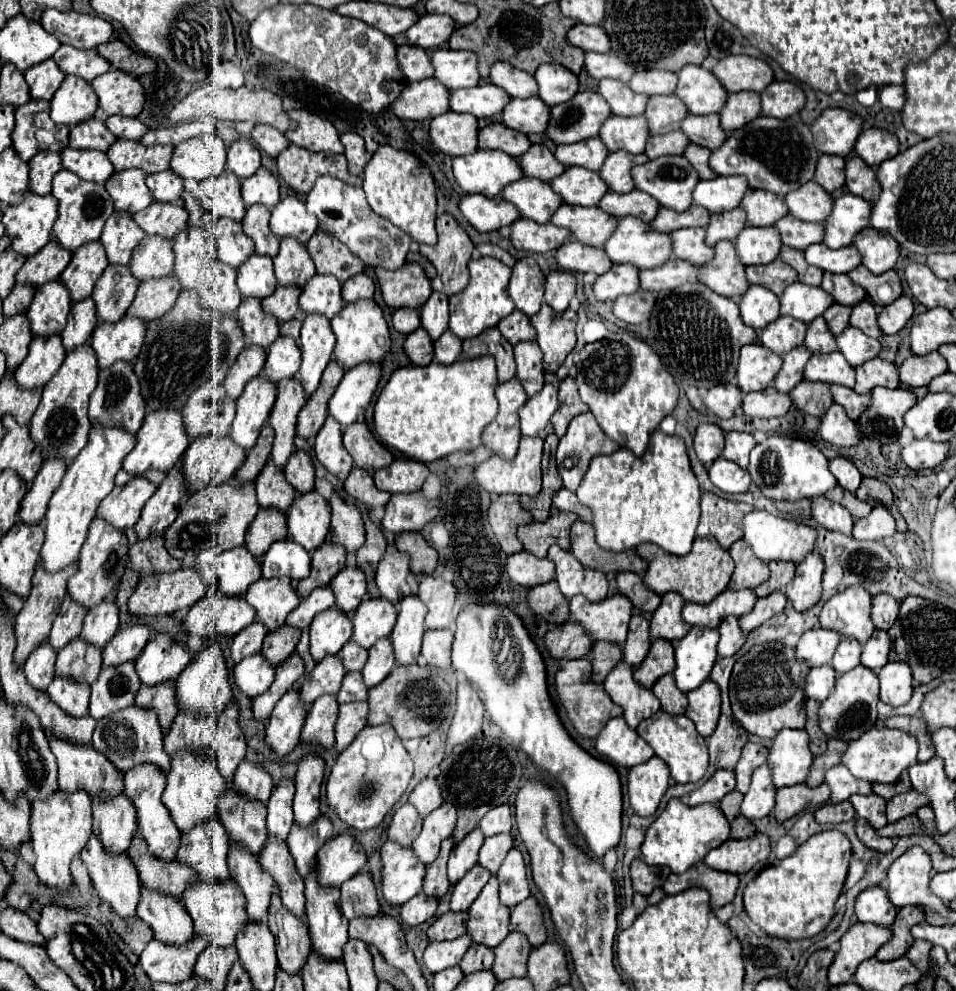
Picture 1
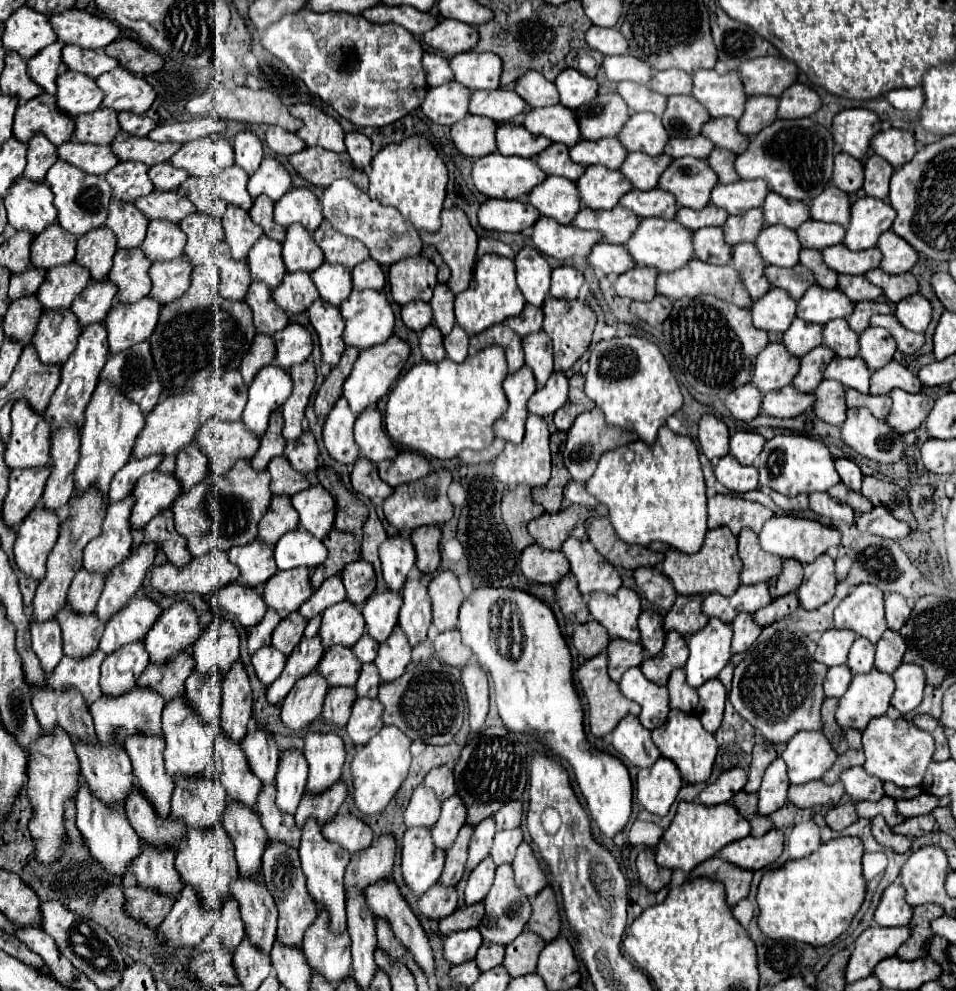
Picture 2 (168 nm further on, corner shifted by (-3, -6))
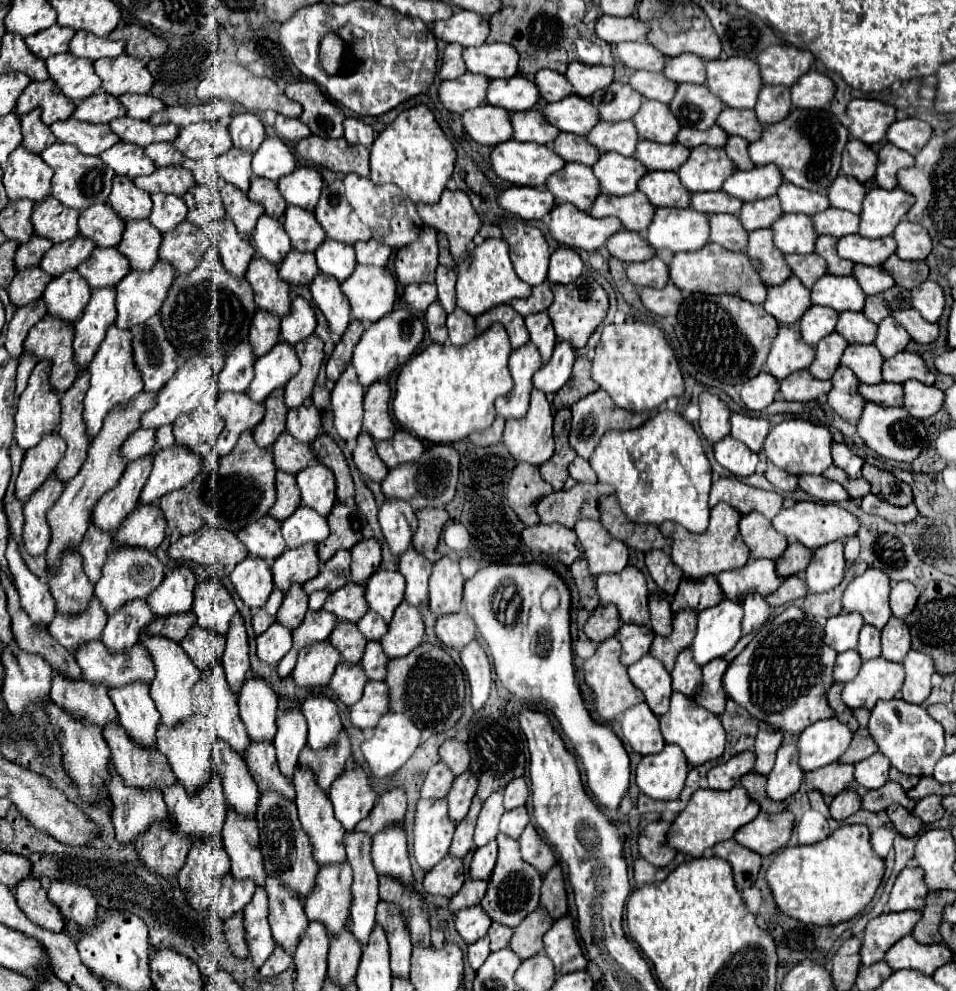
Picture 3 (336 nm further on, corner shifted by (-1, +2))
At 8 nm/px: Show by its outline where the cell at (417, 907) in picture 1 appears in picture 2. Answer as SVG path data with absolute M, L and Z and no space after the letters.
M440 883L432 885L420 899L418 899L420 913L430 919L442 919L456 911L458 907L458 893L456 887L444 887Z

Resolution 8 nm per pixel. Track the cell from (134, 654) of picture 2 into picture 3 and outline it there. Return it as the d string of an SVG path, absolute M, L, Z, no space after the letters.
M130 601L112 617L108 617L102 643L110 653L128 651L138 643L144 627L148 627L152 619L154 615L150 613L146 601Z

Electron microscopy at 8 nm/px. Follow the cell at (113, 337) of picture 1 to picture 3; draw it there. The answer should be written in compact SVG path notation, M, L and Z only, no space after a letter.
M158 261L150 271L142 273L142 271L130 271L130 275L126 275L118 285L116 285L116 311L118 311L118 317L114 321L116 327L120 329L130 329L134 325L140 325L144 321L148 321L150 317L154 317L164 299L166 299L166 293L170 289L170 283L174 281L174 271L170 265L164 265L162 261Z

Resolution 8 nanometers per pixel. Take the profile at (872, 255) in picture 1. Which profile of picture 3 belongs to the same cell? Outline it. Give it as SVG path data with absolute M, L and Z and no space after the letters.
M906 219L900 221L894 229L896 239L896 255L906 261L916 261L916 259L926 259L928 253L932 251L932 241L928 239L928 233L914 223L908 223Z

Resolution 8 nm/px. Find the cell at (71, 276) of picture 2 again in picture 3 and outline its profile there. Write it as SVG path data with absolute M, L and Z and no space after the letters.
M78 235L72 241L52 245L52 249L46 251L46 255L42 257L40 267L52 277L60 277L66 271L78 269L78 265L90 257L92 249L94 249L92 241Z

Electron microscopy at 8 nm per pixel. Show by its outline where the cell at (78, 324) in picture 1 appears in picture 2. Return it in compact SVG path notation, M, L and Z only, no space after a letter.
M92 279L90 285L86 285L86 289L74 299L74 305L70 307L78 317L80 325L86 327L88 323L104 321L106 313L114 305L116 291L118 289L110 279L100 279L100 281Z

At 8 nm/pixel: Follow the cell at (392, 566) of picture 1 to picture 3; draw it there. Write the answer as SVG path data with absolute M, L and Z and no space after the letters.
M386 501L378 511L378 523L394 557L400 557L406 549L410 549L418 523L406 501Z

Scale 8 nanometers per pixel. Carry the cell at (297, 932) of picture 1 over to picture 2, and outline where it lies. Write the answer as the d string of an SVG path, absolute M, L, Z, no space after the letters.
M268 841L266 851L262 855L262 873L266 879L266 887L270 889L280 913L276 939L284 945L300 945L304 931L312 925L314 917L318 915L318 907L306 889L306 879L300 869L298 849L286 845L284 841Z

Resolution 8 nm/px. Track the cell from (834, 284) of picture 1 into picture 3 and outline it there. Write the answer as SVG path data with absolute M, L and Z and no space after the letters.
M854 265L852 277L860 283L866 295L876 295L894 285L892 277L882 267L868 267L868 265Z

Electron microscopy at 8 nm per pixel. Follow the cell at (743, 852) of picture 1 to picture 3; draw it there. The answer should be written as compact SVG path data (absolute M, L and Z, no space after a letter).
M782 811L780 815L758 813L754 821L746 823L740 831L734 833L734 841L766 857L788 843L792 835L792 825L794 817L788 811Z

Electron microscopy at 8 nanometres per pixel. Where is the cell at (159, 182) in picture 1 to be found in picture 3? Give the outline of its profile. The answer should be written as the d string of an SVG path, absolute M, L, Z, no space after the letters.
M152 143L144 149L144 153L154 161L154 165L160 167L176 167L182 161L182 155L172 147L172 143Z

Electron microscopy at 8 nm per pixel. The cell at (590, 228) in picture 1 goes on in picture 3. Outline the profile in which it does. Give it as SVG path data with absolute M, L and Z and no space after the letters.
M636 191L632 195L624 195L624 197L598 195L594 205L588 209L588 215L592 215L592 217L616 217L622 221L624 229L644 233L646 225L650 225L650 221L652 221L654 207L646 199L646 195L640 191Z

